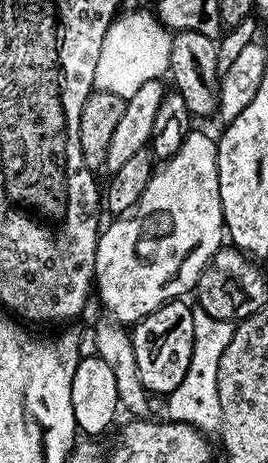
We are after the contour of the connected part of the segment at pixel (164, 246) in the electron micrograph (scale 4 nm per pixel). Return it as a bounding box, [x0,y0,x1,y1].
[94,129,224,325]

